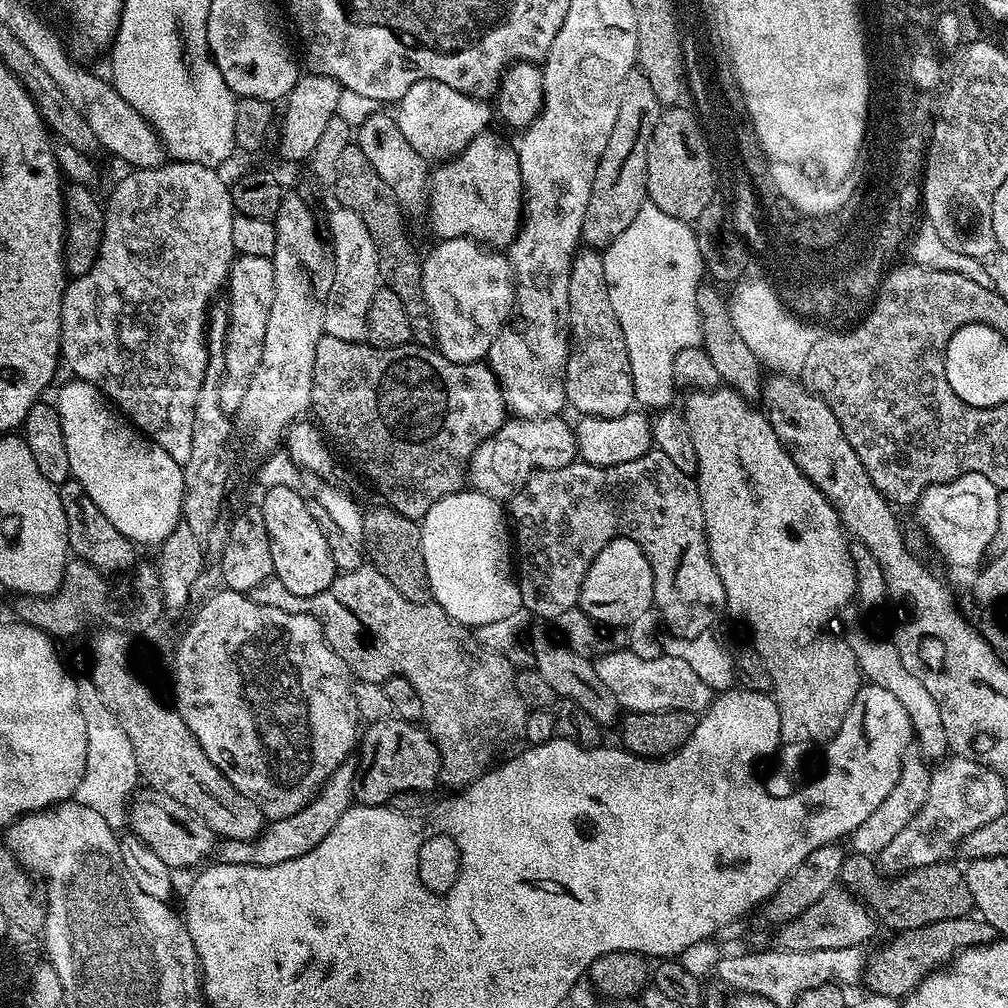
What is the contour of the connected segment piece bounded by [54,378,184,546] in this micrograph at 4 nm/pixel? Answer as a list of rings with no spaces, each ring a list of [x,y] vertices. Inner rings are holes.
[[[73,378],[59,385],[58,391],[54,407],[62,422],[71,479],[80,483],[82,490],[90,494],[94,506],[133,544],[163,544],[182,523],[183,467],[110,406],[104,393],[90,382]]]

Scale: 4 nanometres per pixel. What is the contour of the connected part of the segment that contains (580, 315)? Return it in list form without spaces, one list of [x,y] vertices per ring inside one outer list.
[[[580,250],[572,257],[570,270],[570,318],[568,319],[568,361],[566,362],[566,398],[576,407],[581,417],[597,416],[600,419],[616,419],[633,411],[636,404],[634,378],[630,374],[630,354],[626,354],[626,338],[622,338],[622,326],[618,326],[618,314],[610,303],[610,290],[606,290],[604,258],[596,250]]]

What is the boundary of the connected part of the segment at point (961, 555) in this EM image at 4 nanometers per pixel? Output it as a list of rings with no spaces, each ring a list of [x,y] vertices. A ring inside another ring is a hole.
[[[971,472],[945,484],[930,486],[916,501],[914,511],[920,519],[921,530],[950,567],[976,570],[989,555],[991,539],[998,527],[1000,491],[994,482],[990,482],[990,478]]]

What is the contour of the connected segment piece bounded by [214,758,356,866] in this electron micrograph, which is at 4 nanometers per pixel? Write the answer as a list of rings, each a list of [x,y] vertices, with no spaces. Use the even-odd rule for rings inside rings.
[[[344,760],[330,774],[328,781],[321,786],[319,792],[305,808],[298,810],[298,814],[290,814],[281,820],[272,820],[259,836],[252,840],[221,839],[214,849],[214,856],[221,864],[249,864],[250,866],[278,866],[278,862],[290,862],[294,858],[302,858],[302,854],[310,854],[334,825],[338,818],[346,814],[346,810],[354,803],[352,787],[356,781],[356,760]]]

